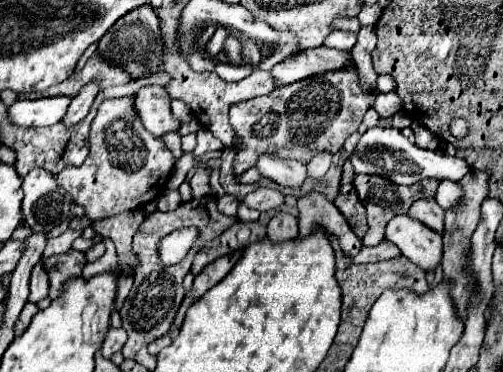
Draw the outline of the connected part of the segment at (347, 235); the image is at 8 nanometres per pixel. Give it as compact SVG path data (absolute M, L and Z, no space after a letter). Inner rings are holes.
M316 191L302 195L296 203L296 209L300 213L300 237L308 235L312 231L312 225L324 225L324 229L328 233L342 239L340 243L342 243L342 251L346 255L354 257L360 251L362 241L354 235L348 221L344 219L344 215L326 195L316 193Z

